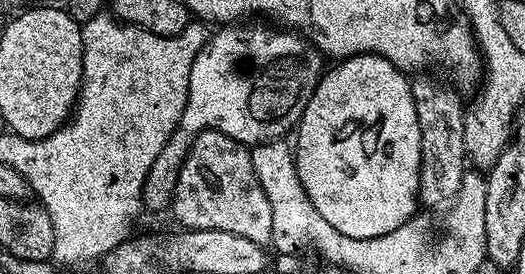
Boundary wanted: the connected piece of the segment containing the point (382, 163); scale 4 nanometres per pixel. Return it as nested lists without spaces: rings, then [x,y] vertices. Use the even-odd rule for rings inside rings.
[[[361,53],[358,57],[347,57],[336,62],[334,69],[326,68],[321,74],[315,91],[303,111],[301,120],[295,126],[297,141],[297,170],[303,183],[303,191],[311,199],[315,211],[335,227],[338,235],[351,239],[371,239],[379,235],[387,235],[387,231],[395,231],[395,227],[403,227],[408,221],[414,220],[413,213],[419,206],[419,190],[421,188],[421,135],[419,133],[419,115],[415,111],[415,99],[410,78],[402,70],[397,69],[387,59],[374,53]]]

